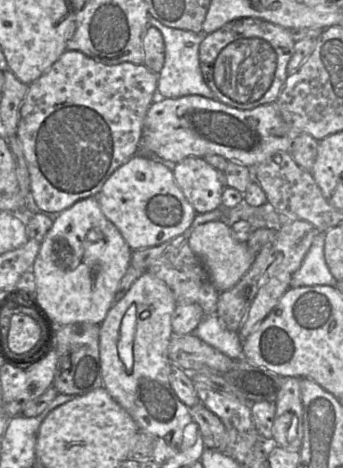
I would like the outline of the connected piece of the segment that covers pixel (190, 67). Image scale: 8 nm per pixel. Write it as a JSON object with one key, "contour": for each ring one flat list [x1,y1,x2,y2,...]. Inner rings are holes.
{"contour":[[148,16,148,26,157,28,163,36,165,45,165,60,158,73,157,96,160,98,177,98,186,95,201,95,215,99,214,93,206,84,199,63,199,45,203,33,171,28,163,25,153,16]]}

